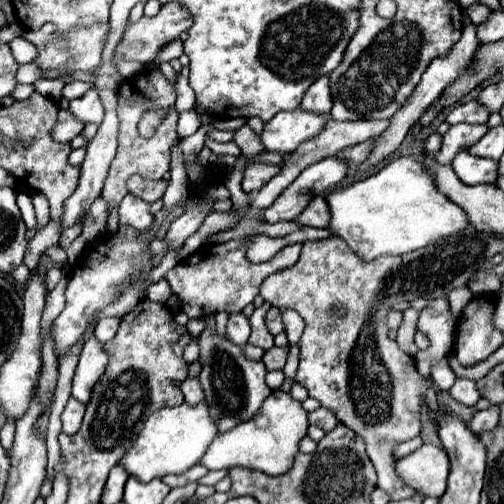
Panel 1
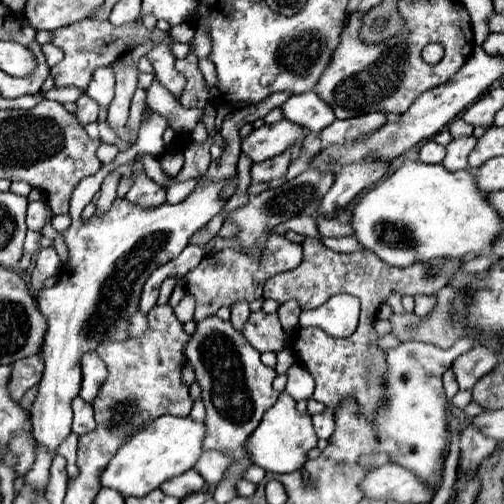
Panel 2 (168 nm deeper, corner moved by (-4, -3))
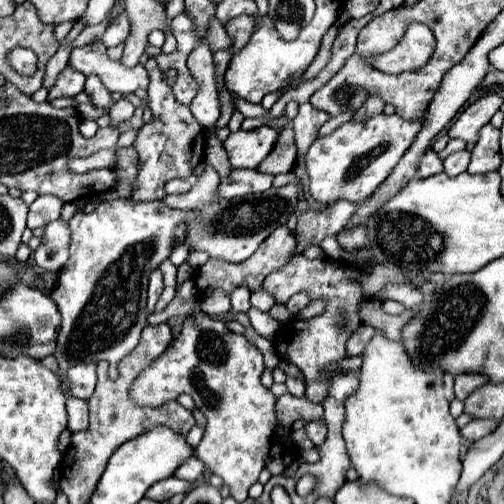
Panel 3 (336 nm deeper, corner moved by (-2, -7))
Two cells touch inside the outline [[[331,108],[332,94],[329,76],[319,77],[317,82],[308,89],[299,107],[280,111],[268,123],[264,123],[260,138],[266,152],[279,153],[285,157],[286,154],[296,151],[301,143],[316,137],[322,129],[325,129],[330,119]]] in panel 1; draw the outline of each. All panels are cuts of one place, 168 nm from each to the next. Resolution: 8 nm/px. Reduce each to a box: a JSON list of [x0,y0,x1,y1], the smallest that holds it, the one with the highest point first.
[[300,76,332,114],[261,107,330,155]]

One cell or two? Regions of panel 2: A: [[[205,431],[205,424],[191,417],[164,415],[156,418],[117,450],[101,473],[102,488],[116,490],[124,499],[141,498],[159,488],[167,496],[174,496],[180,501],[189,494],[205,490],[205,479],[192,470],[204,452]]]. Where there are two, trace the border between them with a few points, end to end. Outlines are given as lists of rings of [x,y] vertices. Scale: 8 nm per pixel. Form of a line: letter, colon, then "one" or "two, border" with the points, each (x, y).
A: two, border (191, 469), (170, 477), (158, 487)

